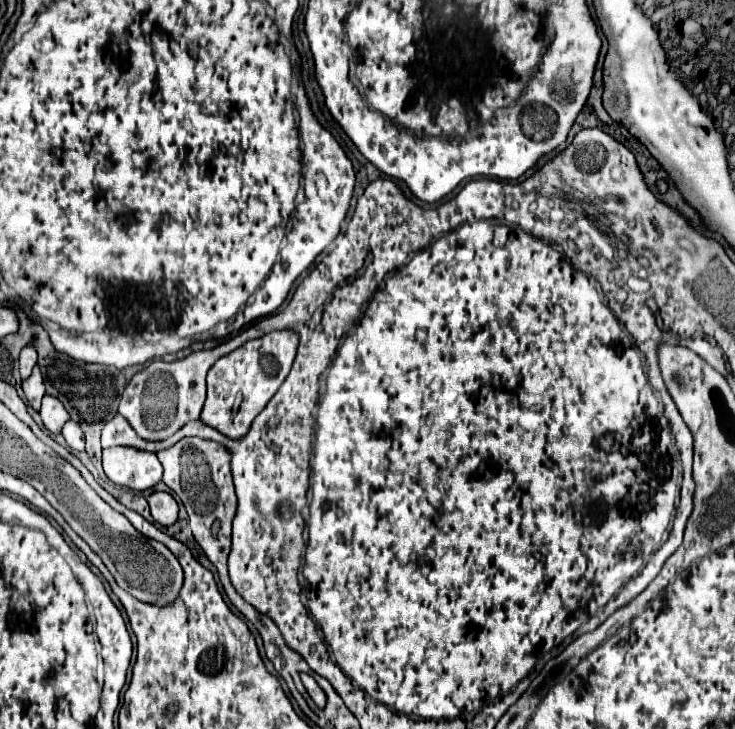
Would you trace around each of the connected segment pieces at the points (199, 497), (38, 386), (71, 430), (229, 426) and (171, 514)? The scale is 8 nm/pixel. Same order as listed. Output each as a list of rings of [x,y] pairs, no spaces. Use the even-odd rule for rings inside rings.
[[[183,438],[179,440],[173,448],[167,448],[167,450],[161,450],[157,452],[157,458],[159,462],[163,464],[165,472],[163,472],[163,482],[179,496],[179,500],[183,502],[187,514],[189,514],[189,522],[191,522],[191,530],[193,530],[193,536],[195,540],[199,542],[199,546],[203,548],[203,552],[207,554],[207,558],[215,564],[217,572],[219,572],[219,580],[225,588],[225,594],[229,596],[229,600],[233,602],[233,606],[245,614],[247,620],[251,620],[255,624],[255,628],[259,630],[261,638],[263,638],[263,644],[265,644],[265,654],[267,658],[275,658],[277,654],[281,658],[289,658],[293,660],[295,668],[299,672],[307,672],[311,674],[311,668],[307,666],[307,662],[291,648],[287,648],[287,642],[283,640],[277,624],[257,612],[251,604],[247,604],[239,594],[237,590],[233,588],[231,580],[229,580],[229,574],[227,574],[227,560],[225,560],[225,554],[229,554],[229,548],[231,548],[231,522],[233,522],[233,516],[235,516],[235,510],[237,510],[237,496],[235,496],[235,488],[233,488],[233,478],[231,478],[231,468],[229,468],[229,452],[227,448],[223,448],[221,444],[215,444],[211,440],[201,440],[201,438]]]
[[[35,366],[33,374],[29,376],[29,380],[23,382],[23,392],[25,392],[31,408],[39,410],[41,398],[45,396],[45,386],[43,386],[43,378],[41,378],[41,372],[39,372],[39,366]]]
[[[69,420],[65,426],[63,426],[63,438],[65,438],[65,442],[67,442],[67,446],[71,448],[71,450],[77,450],[77,452],[81,452],[81,450],[85,450],[85,436],[83,436],[83,432],[81,432],[81,428],[79,428],[79,424],[77,422],[73,422],[73,420]]]
[[[275,330],[259,340],[249,340],[237,350],[219,358],[207,374],[207,402],[201,412],[201,422],[219,430],[231,440],[241,440],[247,436],[255,416],[267,406],[287,378],[297,344],[299,338],[293,330]]]
[[[155,492],[147,500],[149,500],[151,516],[155,518],[155,522],[159,522],[161,526],[173,526],[177,522],[179,506],[177,506],[177,502],[175,502],[175,498],[171,494]]]

